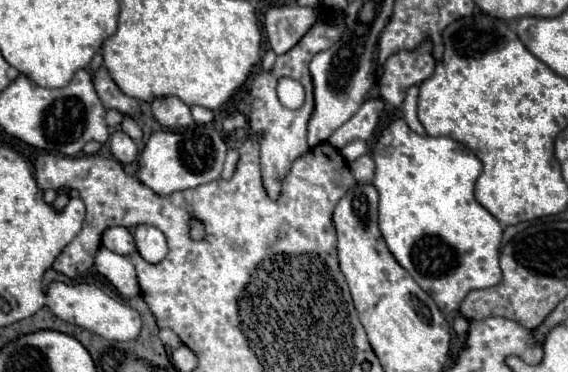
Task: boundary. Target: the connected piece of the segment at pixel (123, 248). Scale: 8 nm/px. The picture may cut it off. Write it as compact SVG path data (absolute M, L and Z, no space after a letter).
M107 228L101 236L101 244L105 248L109 248L111 252L117 252L117 254L131 254L135 252L135 240L133 240L133 234L131 230L127 228Z

